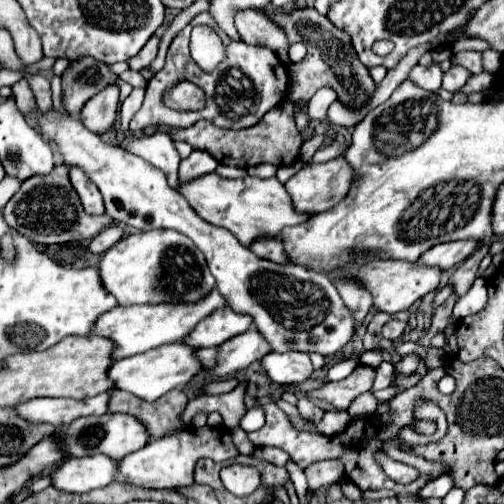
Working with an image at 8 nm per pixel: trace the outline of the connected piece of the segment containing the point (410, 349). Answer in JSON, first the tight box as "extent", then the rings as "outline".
{"extent":[397,342,426,359],"outline":[[[404,342],[397,349],[397,354],[401,357],[411,353],[417,353],[424,359],[426,357],[426,348],[419,342]]]}

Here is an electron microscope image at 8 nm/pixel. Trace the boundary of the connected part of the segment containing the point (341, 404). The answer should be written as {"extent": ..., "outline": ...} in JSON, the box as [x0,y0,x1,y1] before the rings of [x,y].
{"extent":[313,365,375,411],"outline":[[[357,365],[349,377],[337,383],[325,383],[313,391],[313,397],[331,403],[339,411],[347,411],[353,399],[371,389],[375,381],[375,369],[369,365]]]}

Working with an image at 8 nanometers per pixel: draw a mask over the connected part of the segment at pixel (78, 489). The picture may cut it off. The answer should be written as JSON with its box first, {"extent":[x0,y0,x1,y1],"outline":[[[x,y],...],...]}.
{"extent":[53,455,119,493],"outline":[[[91,455],[91,457],[69,457],[57,471],[53,473],[53,487],[67,493],[87,493],[93,489],[101,489],[115,481],[119,461],[107,455]]]}

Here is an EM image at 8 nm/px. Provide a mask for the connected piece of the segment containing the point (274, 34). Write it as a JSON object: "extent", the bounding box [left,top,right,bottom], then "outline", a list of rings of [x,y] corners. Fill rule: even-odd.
{"extent":[235,9,291,64],"outline":[[[255,9],[235,11],[235,25],[245,43],[269,47],[273,53],[279,55],[283,64],[291,63],[288,55],[289,41],[285,33],[277,25],[273,25],[261,11]]]}

